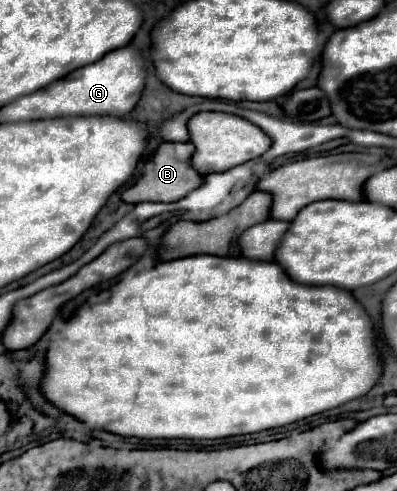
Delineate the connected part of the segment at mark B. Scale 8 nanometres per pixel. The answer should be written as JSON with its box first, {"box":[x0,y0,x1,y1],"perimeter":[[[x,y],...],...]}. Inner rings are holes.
{"box":[120,142,202,204],"perimeter":[[[162,142],[154,156],[150,160],[146,160],[144,164],[144,172],[142,176],[134,182],[134,186],[126,188],[120,198],[128,204],[138,204],[138,202],[174,202],[184,198],[188,192],[196,190],[196,186],[202,184],[202,176],[190,166],[190,158],[192,158],[194,146],[190,146],[190,142],[184,144],[172,144],[172,142]]]}

